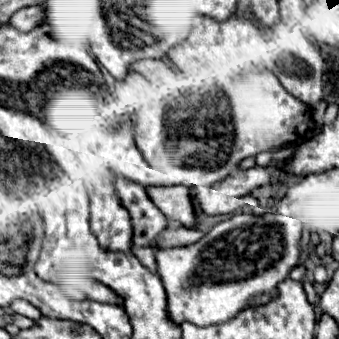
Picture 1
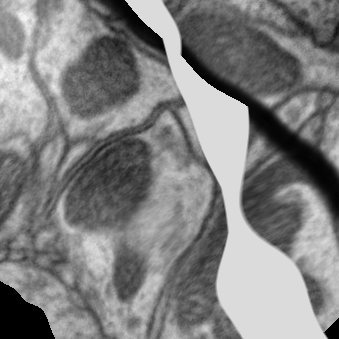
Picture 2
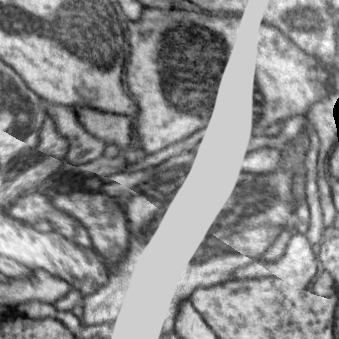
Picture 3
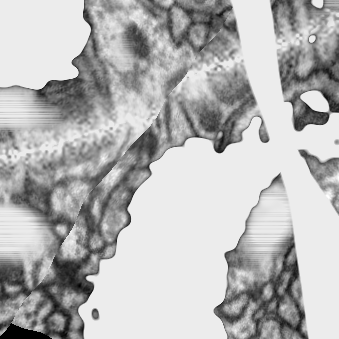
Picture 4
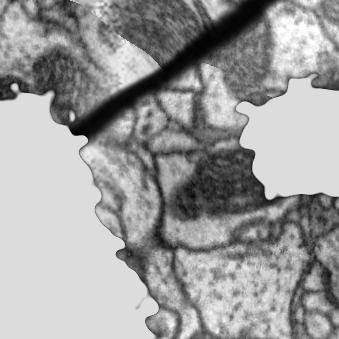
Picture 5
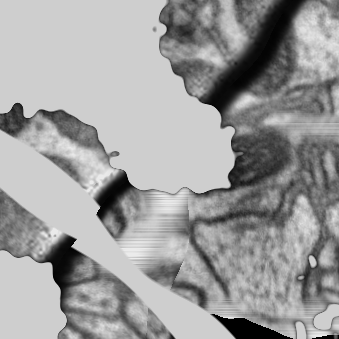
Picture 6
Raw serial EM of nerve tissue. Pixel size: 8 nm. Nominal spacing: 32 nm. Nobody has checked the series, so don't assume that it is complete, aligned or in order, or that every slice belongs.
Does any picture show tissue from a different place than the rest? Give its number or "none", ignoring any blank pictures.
none

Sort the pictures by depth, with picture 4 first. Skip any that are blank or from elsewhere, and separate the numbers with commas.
4, 2, 3, 6, 5, 1

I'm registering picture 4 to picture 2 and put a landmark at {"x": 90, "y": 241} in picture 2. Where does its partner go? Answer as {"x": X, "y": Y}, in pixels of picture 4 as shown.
{"x": 175, "y": 56}

